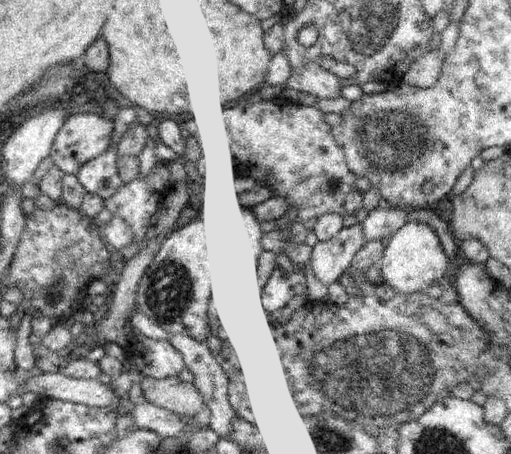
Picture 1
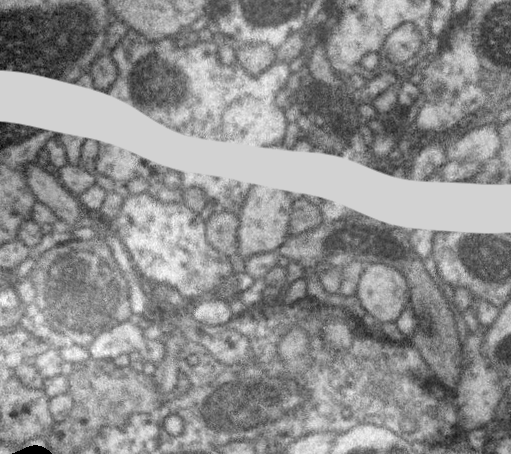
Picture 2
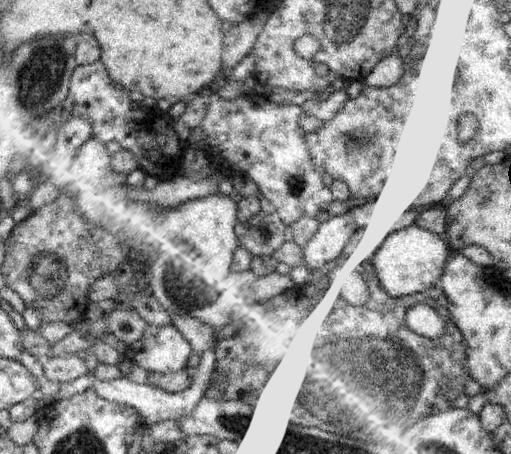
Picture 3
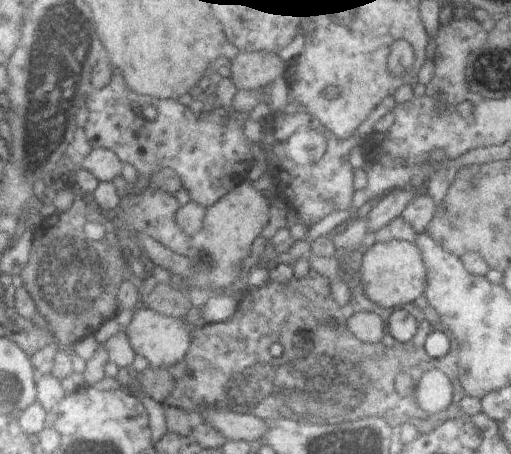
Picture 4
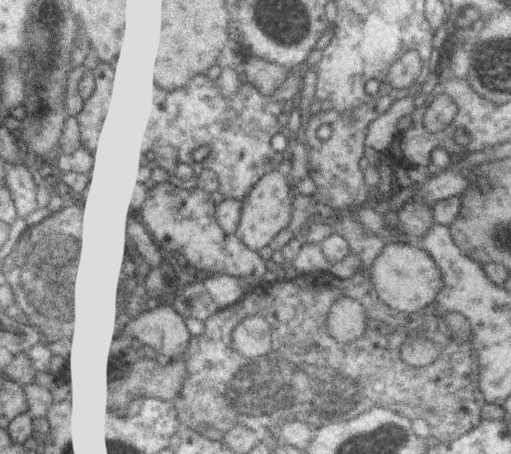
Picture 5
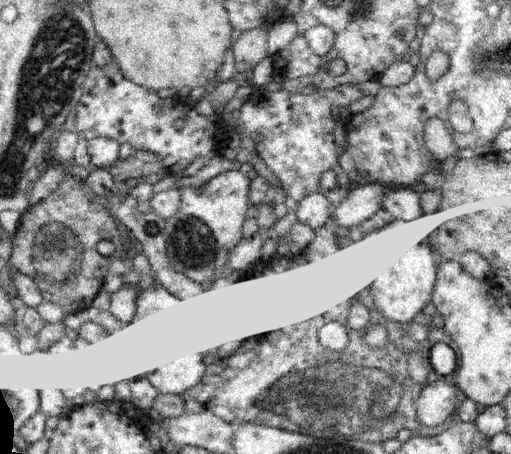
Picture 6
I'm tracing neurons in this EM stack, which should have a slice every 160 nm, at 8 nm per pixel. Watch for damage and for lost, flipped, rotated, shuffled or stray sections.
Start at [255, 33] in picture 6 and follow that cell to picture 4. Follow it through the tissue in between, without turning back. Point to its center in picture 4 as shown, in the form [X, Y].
[250, 71]

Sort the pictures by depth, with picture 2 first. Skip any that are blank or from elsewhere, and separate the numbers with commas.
2, 5, 4, 6, 3, 1

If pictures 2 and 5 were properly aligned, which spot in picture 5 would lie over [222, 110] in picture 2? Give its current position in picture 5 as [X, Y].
[241, 131]

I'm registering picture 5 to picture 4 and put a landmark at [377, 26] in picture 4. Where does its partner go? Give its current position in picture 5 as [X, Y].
[388, 27]

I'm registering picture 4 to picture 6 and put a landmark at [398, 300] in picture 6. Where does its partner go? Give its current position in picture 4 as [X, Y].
[394, 286]

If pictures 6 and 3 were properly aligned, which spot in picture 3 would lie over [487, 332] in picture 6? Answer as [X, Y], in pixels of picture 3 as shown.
[491, 321]

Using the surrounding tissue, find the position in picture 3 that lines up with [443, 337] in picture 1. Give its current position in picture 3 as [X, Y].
[439, 341]

